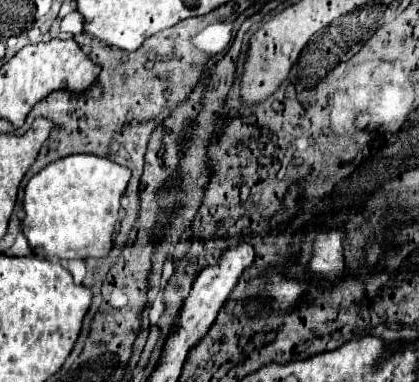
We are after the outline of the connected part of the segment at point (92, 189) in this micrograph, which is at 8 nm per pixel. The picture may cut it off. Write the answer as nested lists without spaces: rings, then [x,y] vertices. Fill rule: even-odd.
[[[69,155],[39,171],[25,187],[23,233],[33,253],[49,259],[101,259],[113,249],[121,197],[131,171],[97,155]]]

